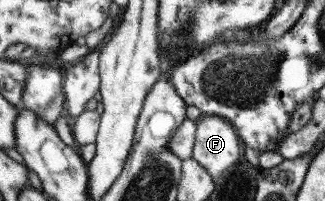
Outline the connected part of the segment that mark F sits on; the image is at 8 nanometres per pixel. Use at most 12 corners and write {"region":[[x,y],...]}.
{"region":[[227,119],[195,121],[191,158],[216,179],[241,156]]}

